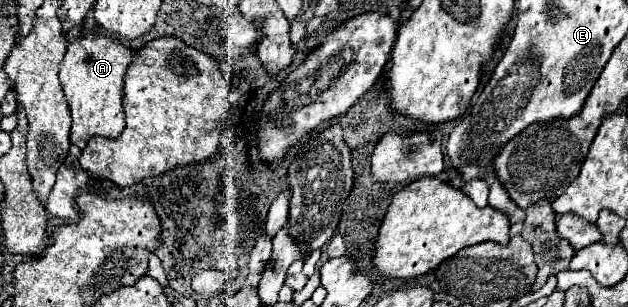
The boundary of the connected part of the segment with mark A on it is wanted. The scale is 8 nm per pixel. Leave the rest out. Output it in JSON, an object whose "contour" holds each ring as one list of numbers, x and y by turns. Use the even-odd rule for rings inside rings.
{"contour":[[83,37,69,43,61,61,59,81,63,85,65,99,71,109,73,127,71,143,83,149,95,135,117,139,123,131,123,77,133,59,133,53,111,37]]}

